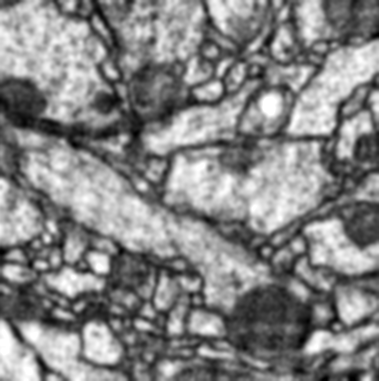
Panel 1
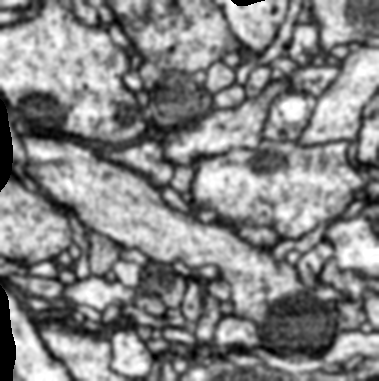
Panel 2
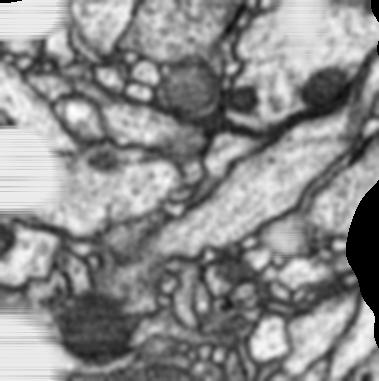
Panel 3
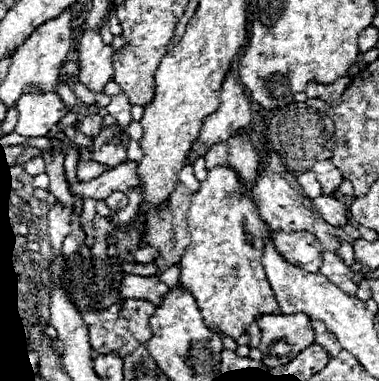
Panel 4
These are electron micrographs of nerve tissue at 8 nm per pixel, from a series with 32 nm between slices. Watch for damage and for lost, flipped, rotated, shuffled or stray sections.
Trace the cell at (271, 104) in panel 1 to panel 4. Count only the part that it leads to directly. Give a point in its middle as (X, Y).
(303, 249)

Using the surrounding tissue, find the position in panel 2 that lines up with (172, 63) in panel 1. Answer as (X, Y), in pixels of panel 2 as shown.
(192, 71)

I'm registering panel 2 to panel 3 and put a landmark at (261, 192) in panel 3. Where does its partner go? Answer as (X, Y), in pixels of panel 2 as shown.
(119, 208)

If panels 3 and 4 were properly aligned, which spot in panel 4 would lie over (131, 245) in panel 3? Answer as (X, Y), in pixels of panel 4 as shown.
(162, 228)

